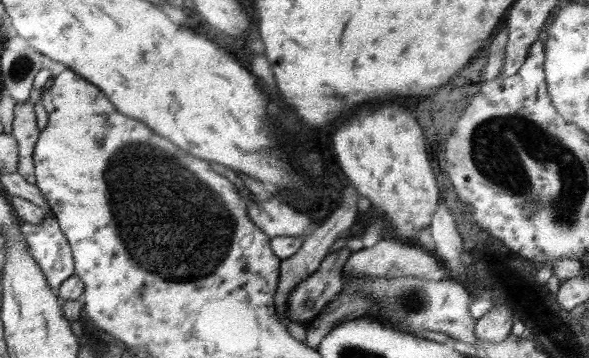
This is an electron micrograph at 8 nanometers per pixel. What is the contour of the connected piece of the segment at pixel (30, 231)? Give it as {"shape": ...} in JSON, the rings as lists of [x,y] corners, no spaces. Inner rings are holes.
{"shape":[[[47,214],[37,225],[22,222],[20,230],[30,256],[34,257],[53,293],[57,294],[61,283],[74,274],[72,251],[58,221]]]}

